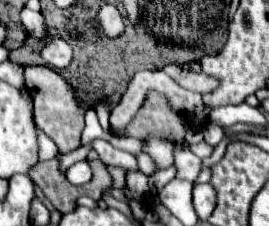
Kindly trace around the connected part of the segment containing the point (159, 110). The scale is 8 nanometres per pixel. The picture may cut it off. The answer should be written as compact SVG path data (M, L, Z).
M148 93L142 109L134 115L134 121L130 121L130 125L126 125L122 133L110 129L110 135L142 139L154 133L158 137L182 141L184 125L186 121L182 121L182 117L174 113L174 109L170 109L170 101L166 101L166 97L162 97L160 93Z

